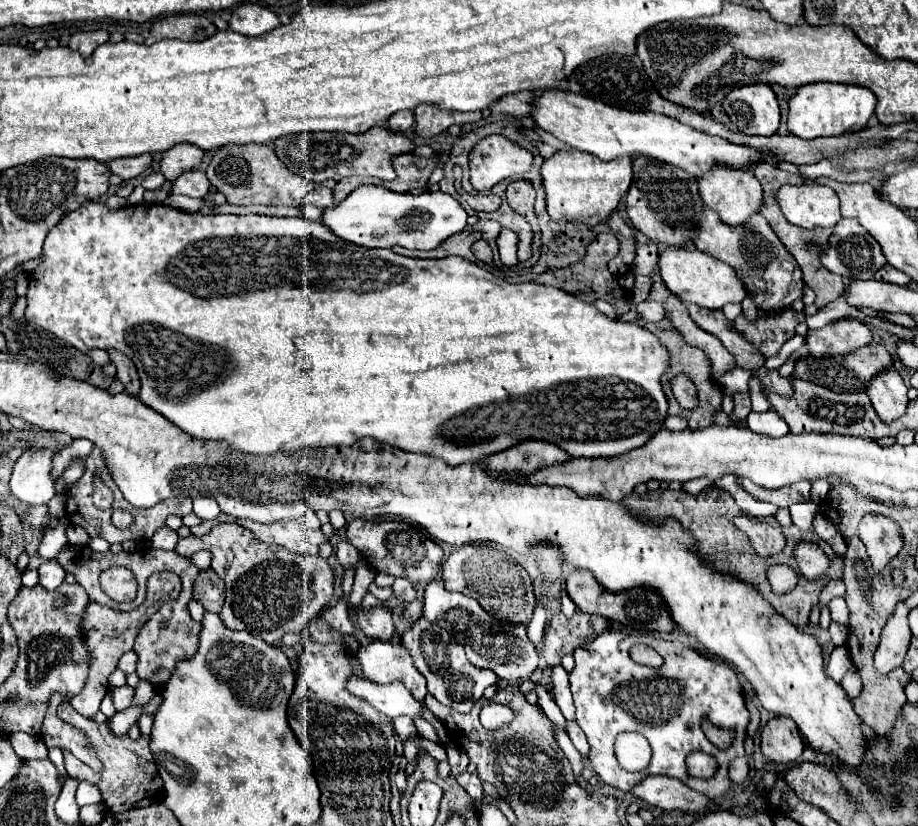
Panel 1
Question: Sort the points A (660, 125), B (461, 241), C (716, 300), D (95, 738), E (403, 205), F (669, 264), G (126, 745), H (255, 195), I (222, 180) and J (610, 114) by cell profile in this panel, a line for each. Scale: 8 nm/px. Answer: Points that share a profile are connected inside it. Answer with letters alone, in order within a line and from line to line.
A J
B
C F
D G
E
H I

